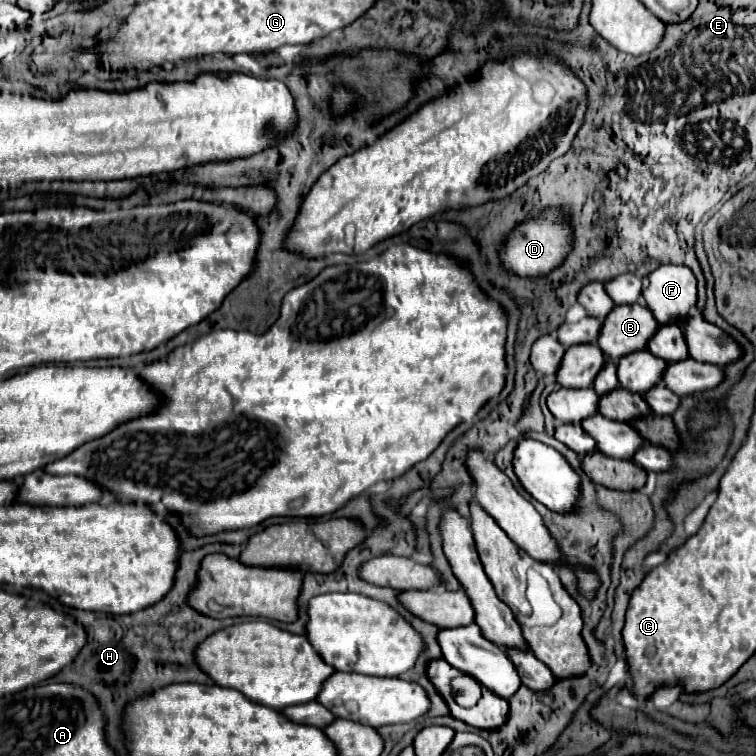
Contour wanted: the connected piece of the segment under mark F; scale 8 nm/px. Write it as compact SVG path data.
M666 264L648 276L648 286L642 296L662 326L676 322L684 328L690 308L698 302L696 292L696 278L688 266Z

